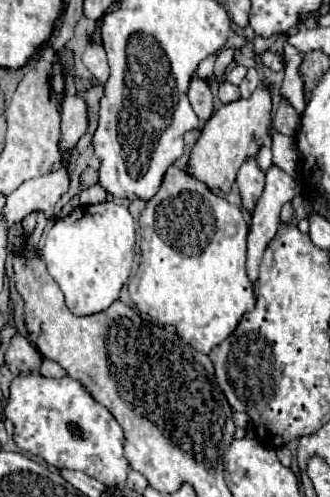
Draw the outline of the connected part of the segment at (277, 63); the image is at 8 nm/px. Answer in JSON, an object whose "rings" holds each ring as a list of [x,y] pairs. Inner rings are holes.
{"rings":[[[263,50],[263,52],[259,52],[259,56],[261,56],[261,64],[265,64],[271,70],[283,70],[285,68],[283,54],[277,54],[273,50]]]}

